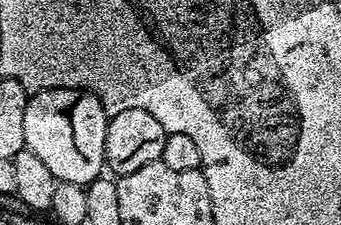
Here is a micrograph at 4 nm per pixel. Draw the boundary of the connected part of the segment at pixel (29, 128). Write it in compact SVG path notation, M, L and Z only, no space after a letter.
M59 86L53 90L38 90L29 97L26 104L26 120L22 120L24 144L46 163L46 168L54 172L57 182L69 182L88 187L95 178L105 173L106 128L110 115L98 96L90 90L77 90L70 86Z

